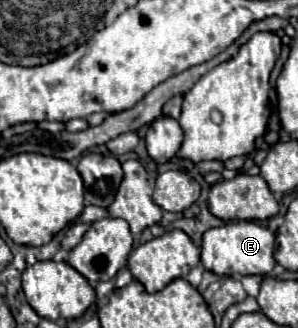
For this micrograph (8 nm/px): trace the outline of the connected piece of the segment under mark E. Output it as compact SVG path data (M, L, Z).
M248 220L230 222L210 228L202 238L202 266L222 278L242 278L248 274L266 276L272 272L274 260L274 232Z

